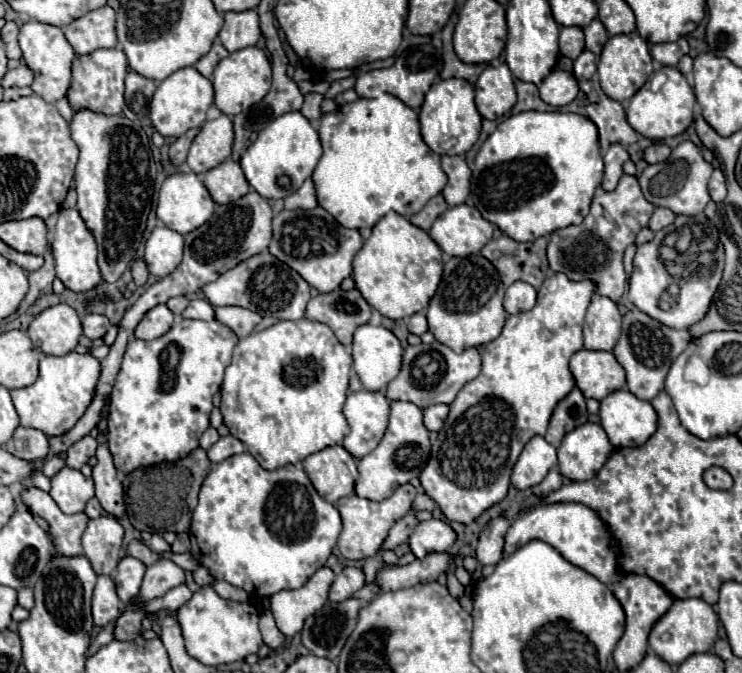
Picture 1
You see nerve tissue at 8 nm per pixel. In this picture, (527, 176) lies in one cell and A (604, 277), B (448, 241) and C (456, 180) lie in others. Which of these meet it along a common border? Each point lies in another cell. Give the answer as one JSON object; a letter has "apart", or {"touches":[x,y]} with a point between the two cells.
{"A":{"touches":[582,220]},"B":{"touches":[482,215]},"C":{"touches":[471,184]}}

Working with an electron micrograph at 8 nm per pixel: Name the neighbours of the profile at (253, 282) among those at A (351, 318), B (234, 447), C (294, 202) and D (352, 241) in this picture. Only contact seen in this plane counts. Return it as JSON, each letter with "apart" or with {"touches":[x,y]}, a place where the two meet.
{"A":{"touches":[306,304]},"B":"apart","C":"apart","D":{"touches":[292,268]}}

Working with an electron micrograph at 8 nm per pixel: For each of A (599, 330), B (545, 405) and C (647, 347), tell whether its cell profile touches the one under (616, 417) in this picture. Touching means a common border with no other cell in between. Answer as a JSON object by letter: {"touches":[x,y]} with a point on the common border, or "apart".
{"A":"apart","B":"apart","C":{"touches":[636,395]}}

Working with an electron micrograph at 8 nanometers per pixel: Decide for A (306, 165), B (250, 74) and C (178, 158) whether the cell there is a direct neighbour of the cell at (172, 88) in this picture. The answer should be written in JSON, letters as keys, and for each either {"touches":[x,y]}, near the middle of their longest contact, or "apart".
{"A":"apart","B":{"touches":[213,90]},"C":{"touches":[185,133]}}

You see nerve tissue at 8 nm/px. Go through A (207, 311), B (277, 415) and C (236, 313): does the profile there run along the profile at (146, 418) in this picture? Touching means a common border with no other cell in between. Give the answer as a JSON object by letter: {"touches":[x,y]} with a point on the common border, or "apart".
{"A":{"touches":[197,318]},"B":{"touches":[228,365]},"C":{"touches":[227,326]}}

